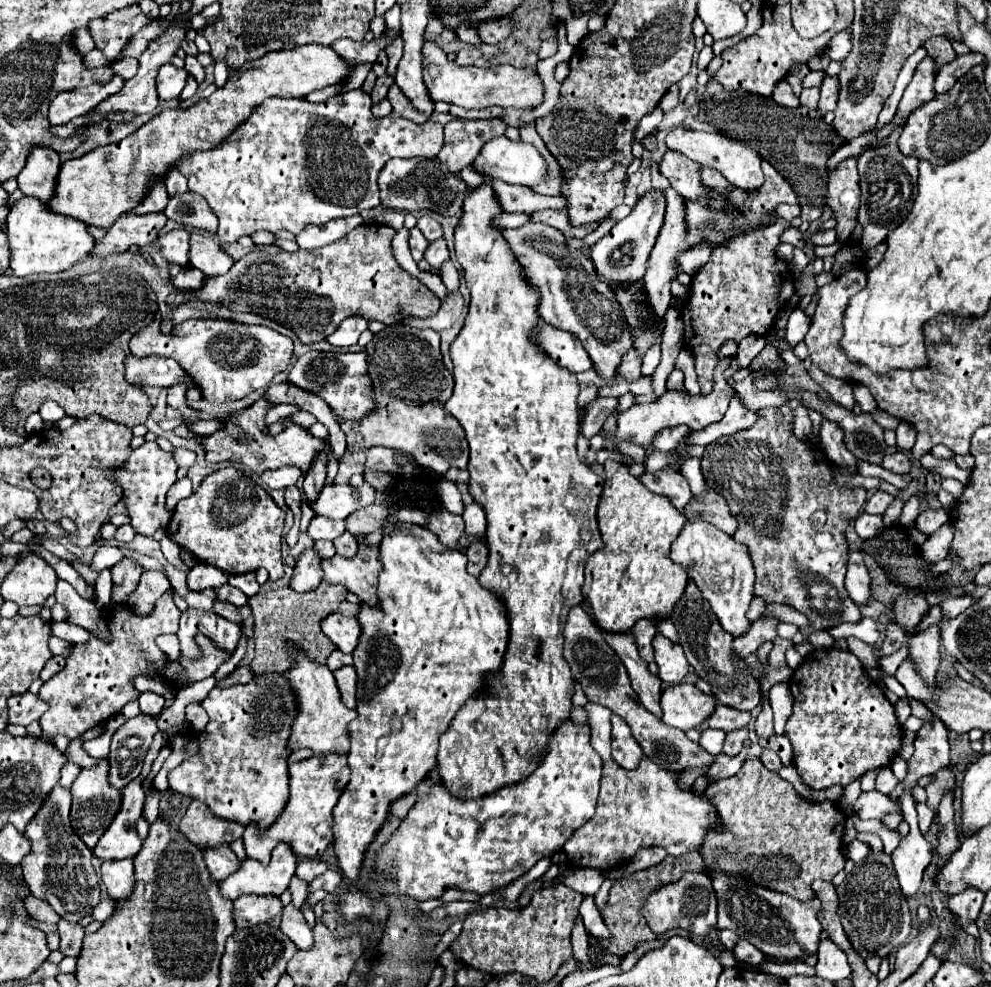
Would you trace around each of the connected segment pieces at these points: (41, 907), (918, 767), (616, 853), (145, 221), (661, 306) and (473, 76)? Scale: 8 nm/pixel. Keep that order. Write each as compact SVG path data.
M25 895L25 909L31 917L39 919L39 921L45 921L45 923L57 923L57 919L61 919L45 901L33 897L33 895Z
M937 717L933 721L933 727L929 727L929 731L925 731L923 725L923 729L917 731L917 735L921 735L921 739L915 739L915 753L907 761L907 775L889 793L889 799L893 799L895 803L901 803L901 795L905 791L913 793L913 787L923 775L933 775L949 765L947 729L943 723L939 723Z
M592 702L584 709L590 721L591 745L603 757L603 777L597 813L563 847L575 867L611 871L631 861L641 847L663 847L669 855L681 857L689 851L699 851L709 831L721 831L721 819L711 801L705 795L695 795L691 787L683 789L671 773L657 767L649 757L643 757L633 771L617 767L610 753L612 712Z
M125 213L109 229L87 227L95 239L91 255L105 257L111 253L123 253L131 245L143 247L153 239L157 239L157 233L165 225L165 221L167 221L165 213L147 213L147 215Z
M667 189L665 193L665 199L667 199L667 207L665 207L665 221L663 221L663 227L657 235L657 241L653 245L653 251L647 259L647 271L643 275L643 289L647 291L645 295L649 297L647 303L651 305L653 309L653 317L659 321L663 319L667 307L669 307L669 301L671 301L671 291L669 291L669 283L679 275L677 269L675 269L675 257L679 257L683 251L685 251L685 213L683 213L683 197L677 195L677 191L673 189Z
M425 41L423 51L423 83L427 87L429 97L437 101L455 103L463 109L483 109L489 105L499 107L539 107L543 103L543 81L535 67L511 67L511 65L499 65L499 67L459 67L457 63L449 61L443 49L439 49L435 43Z

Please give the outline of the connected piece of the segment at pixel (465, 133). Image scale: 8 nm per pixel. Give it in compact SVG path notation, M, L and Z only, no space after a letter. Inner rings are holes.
M487 119L487 121L449 121L445 125L445 145L437 155L443 163L447 163L449 171L459 173L461 169L473 163L473 155L481 149L481 143L489 141L491 137L501 135L501 121Z

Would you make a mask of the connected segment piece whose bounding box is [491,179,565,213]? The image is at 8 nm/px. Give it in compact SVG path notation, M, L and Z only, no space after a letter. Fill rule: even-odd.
M501 179L491 181L493 193L505 211L517 213L533 213L537 209L565 209L565 201L561 197L543 197L535 195L531 189L523 185L509 185Z

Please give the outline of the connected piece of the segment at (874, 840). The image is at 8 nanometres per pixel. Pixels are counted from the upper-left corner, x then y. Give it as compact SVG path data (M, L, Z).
M857 833L857 839L868 843L874 852L883 852L883 843L878 836L870 833Z

